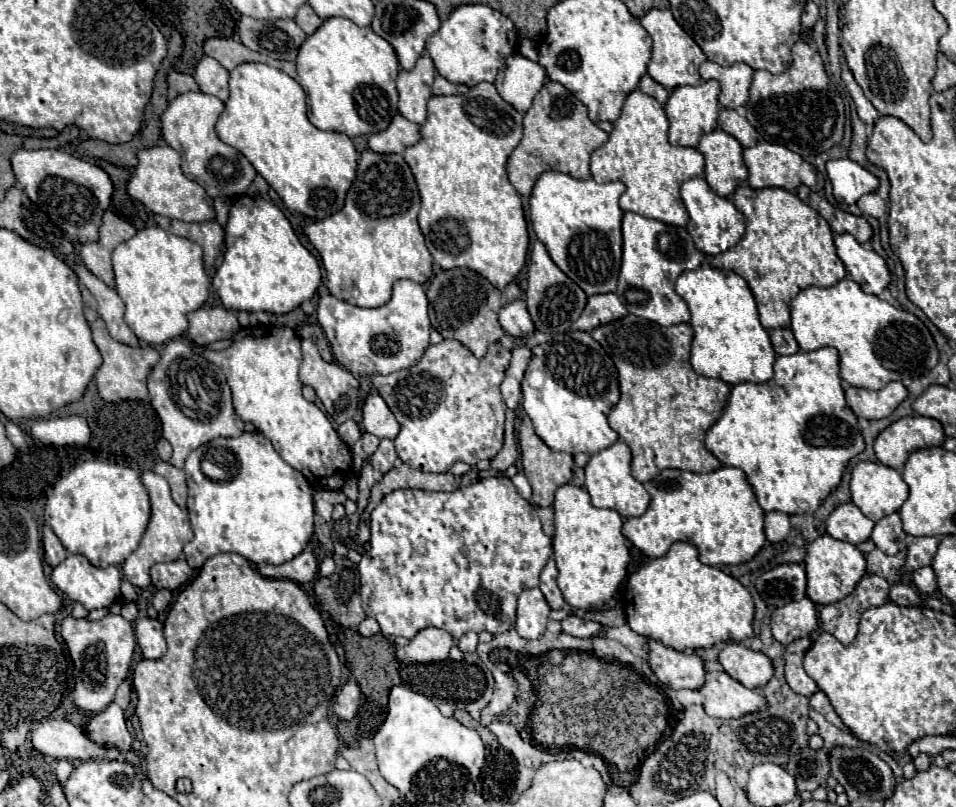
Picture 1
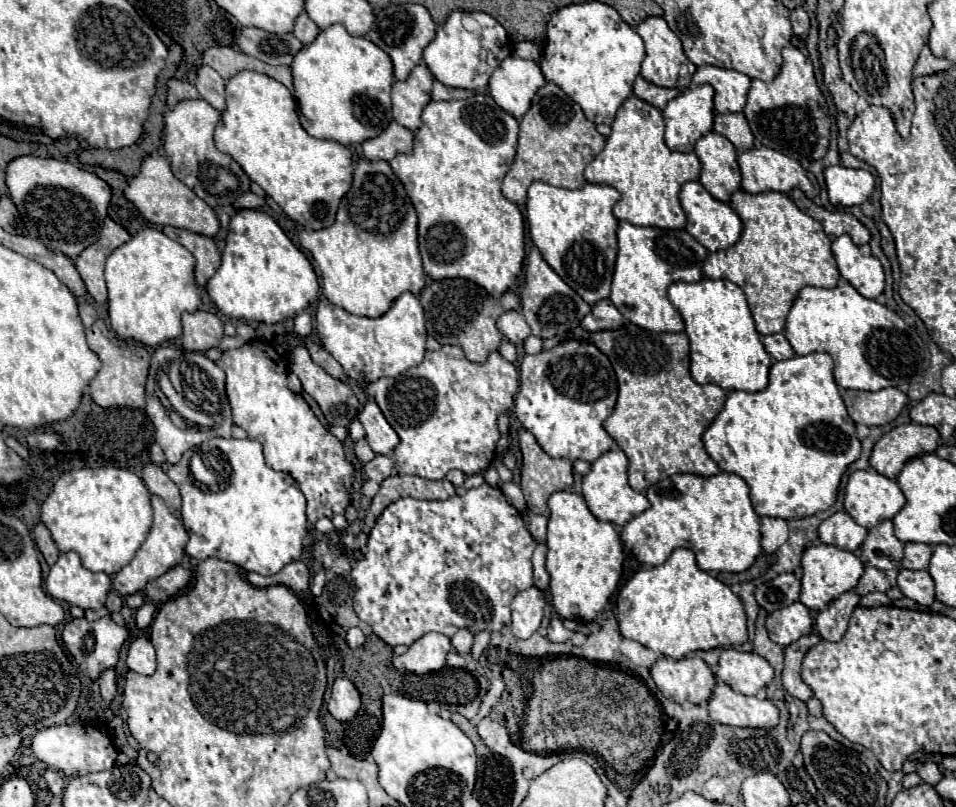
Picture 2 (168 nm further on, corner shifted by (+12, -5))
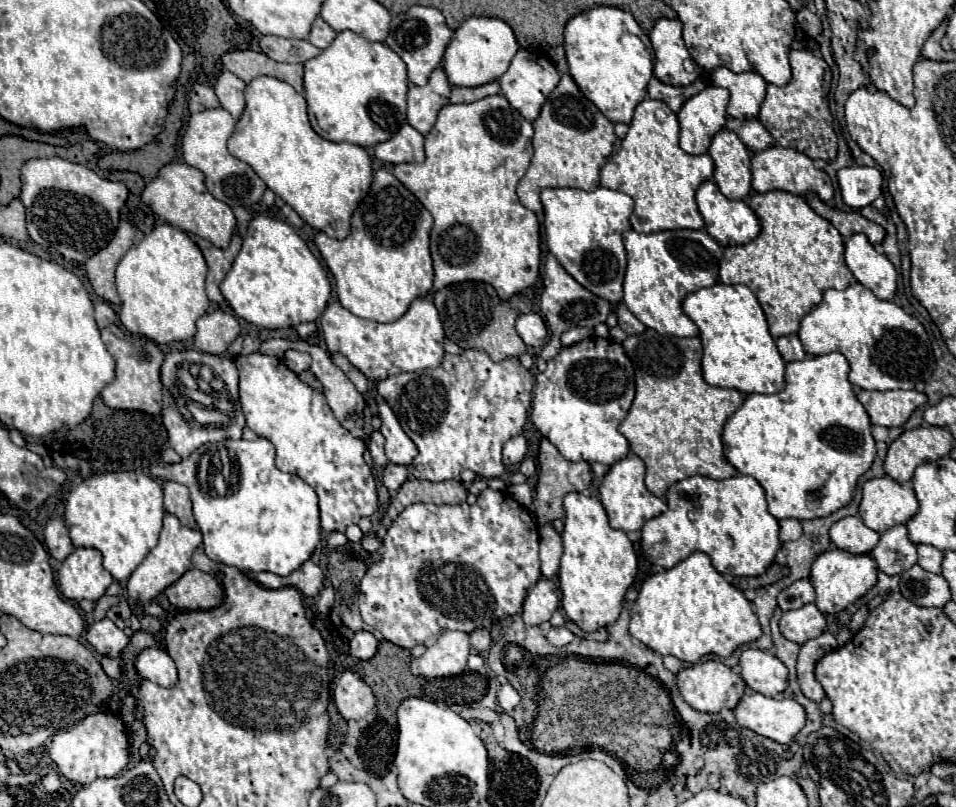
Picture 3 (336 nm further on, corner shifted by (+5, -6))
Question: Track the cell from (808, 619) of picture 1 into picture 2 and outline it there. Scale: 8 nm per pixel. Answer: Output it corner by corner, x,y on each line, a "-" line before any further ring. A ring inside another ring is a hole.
796,601
790,607
770,613
766,619
766,629
774,643
786,647
788,643
792,643
812,631
812,617
810,617
808,607
804,607
800,601

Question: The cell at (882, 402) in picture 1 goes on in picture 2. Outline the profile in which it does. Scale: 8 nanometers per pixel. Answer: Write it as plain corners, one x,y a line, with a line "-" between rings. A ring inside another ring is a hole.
886,387
874,393
840,389
840,395
852,421
868,427
894,421
902,407
908,403
908,397
896,387

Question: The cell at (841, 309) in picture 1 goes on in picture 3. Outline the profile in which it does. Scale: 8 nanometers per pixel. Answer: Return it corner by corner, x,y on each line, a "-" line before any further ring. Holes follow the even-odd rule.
855,282
847,286
845,290
827,290
823,294
823,300
819,306
815,306
803,320
801,320
801,330
799,330
801,344
805,352
819,356
819,354
829,354
829,352
841,352
851,366
849,372
849,382
853,386
859,386
863,390
895,390
895,388
915,388
917,382
923,382
929,372
929,362
931,362
931,372
935,368
935,356
931,348
931,340
925,332
925,328
909,314
903,312
901,306
879,300
869,288
863,284

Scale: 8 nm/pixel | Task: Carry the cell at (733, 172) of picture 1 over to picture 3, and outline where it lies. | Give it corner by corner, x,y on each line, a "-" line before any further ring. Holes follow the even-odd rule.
721,130
709,148
715,162
715,182
731,200
743,200
751,192
751,156
747,146
731,130

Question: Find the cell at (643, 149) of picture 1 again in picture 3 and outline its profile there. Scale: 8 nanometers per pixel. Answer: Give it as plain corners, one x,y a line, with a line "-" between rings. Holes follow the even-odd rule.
645,98
633,114
633,120
629,124
629,132
625,140
621,142
621,150
607,160
607,164
601,168
601,186
619,190
629,194
635,200
635,210
631,216
631,226
635,232
661,232
661,230
677,230
677,228
693,228
699,230
705,226
703,216
699,214
697,202
695,202
695,192
697,188
713,178
713,158
709,154
687,154
679,148
679,122
677,116
663,104
661,100
651,100

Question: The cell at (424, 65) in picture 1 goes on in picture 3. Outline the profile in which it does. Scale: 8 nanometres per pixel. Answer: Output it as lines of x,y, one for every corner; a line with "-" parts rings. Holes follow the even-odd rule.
435,68
425,86
415,86
415,84
409,86
407,122
417,132
427,136
437,120
437,112
449,104
449,94
451,94
451,84
445,76
445,70

